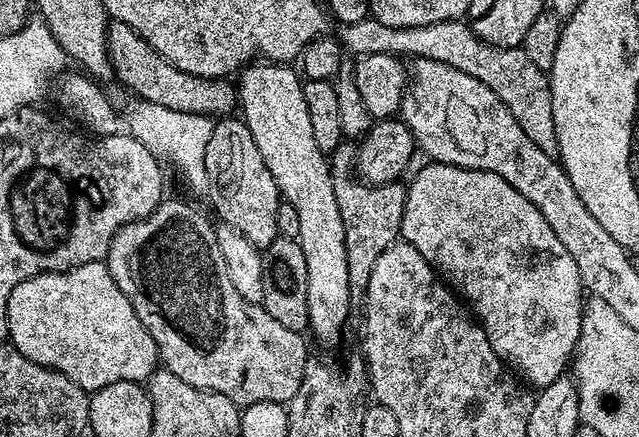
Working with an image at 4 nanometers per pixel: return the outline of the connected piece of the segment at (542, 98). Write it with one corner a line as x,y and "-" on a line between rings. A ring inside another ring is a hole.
373,16
364,20
348,22
337,27
336,38
351,55
393,54
410,58
428,58
446,62
452,68
460,68
460,72
468,72
468,76
476,76
516,116
516,124
528,132
528,140
536,144
544,153
557,159
558,140
556,138
556,120
552,120
552,88
547,71
536,68
526,53
516,46
494,46
480,36
476,36
473,25
466,20
440,20
440,24
424,24
416,28
392,28
388,24
380,24

